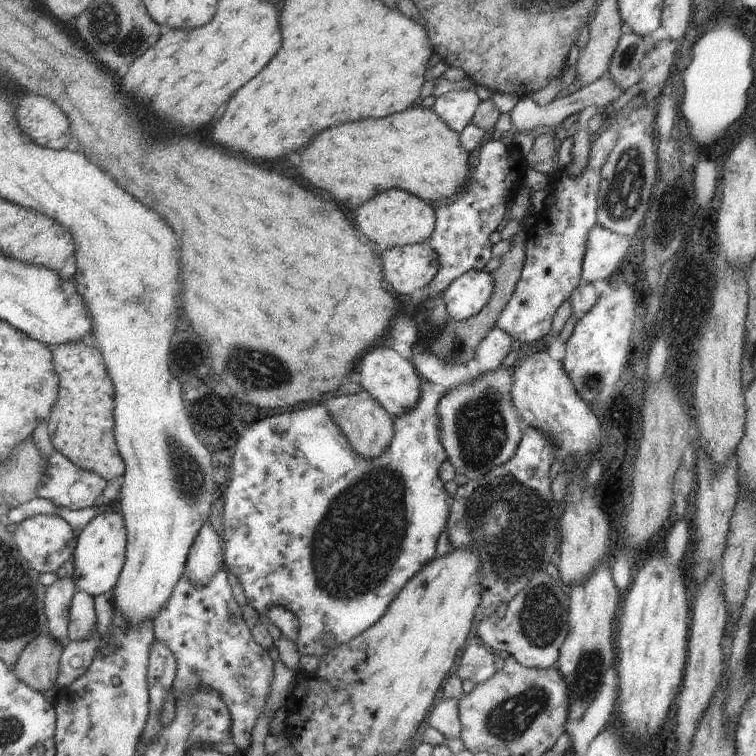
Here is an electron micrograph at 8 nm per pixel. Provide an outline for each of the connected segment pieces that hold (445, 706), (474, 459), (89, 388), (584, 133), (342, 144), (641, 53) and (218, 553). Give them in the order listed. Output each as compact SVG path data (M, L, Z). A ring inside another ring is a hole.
M460 697L443 698L427 713L427 721L430 727L438 730L446 738L459 738L461 732L461 723L459 712Z
M500 367L480 375L476 382L446 391L436 408L440 418L440 442L444 442L448 461L456 474L462 474L468 481L482 478L516 454L522 426L510 398L511 387L512 369Z
M87 341L60 344L50 349L60 392L60 398L56 398L46 418L54 450L75 466L102 476L106 483L123 476L126 468L114 438L114 386L99 350Z
M588 106L584 108L584 110L580 110L572 119L577 122L576 134L573 135L574 146L572 147L572 162L570 162L570 165L567 167L568 174L570 174L572 178L578 178L578 176L582 174L582 170L588 165L589 153L592 146L588 132L589 120L598 112L601 112L601 109Z
M419 104L384 120L370 118L328 128L300 152L300 158L300 172L306 180L310 180L316 188L330 192L340 204L354 208L390 188L406 190L428 204L448 200L465 188L472 164L471 154L460 146L460 136L444 124L432 109L422 108Z
M634 32L624 34L618 42L618 46L608 66L608 77L614 86L626 91L637 84L640 79L640 64L646 55L648 40L636 36Z
M207 522L202 524L198 530L198 535L190 548L183 574L188 576L188 580L196 588L202 588L212 580L212 576L220 568L224 568L220 537L212 524Z

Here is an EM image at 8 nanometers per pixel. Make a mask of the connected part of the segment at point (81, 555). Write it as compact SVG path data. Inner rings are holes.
M106 508L79 533L74 552L74 582L76 589L95 598L113 591L126 560L127 533L121 514Z

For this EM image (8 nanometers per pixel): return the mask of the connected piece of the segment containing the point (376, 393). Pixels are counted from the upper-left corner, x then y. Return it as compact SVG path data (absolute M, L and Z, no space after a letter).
M390 347L370 348L358 360L354 378L390 415L400 416L408 409L414 408L420 400L420 382L422 378L409 360L404 360L398 352Z

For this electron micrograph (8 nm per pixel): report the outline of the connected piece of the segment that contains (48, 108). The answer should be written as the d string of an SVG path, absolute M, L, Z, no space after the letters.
M28 94L18 106L18 124L32 138L34 144L62 150L70 142L70 124L66 114L52 104L48 98L38 94Z

